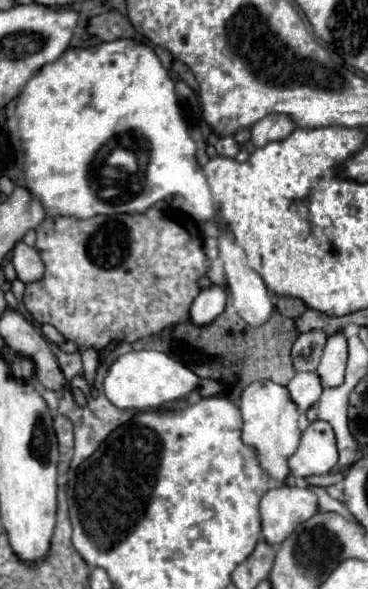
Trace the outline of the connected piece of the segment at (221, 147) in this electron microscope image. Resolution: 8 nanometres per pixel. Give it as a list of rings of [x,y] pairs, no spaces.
[[[228,136],[228,138],[220,138],[220,140],[216,142],[216,152],[218,152],[220,156],[234,158],[234,156],[238,154],[238,144],[236,144],[236,140],[234,140],[232,136]]]

